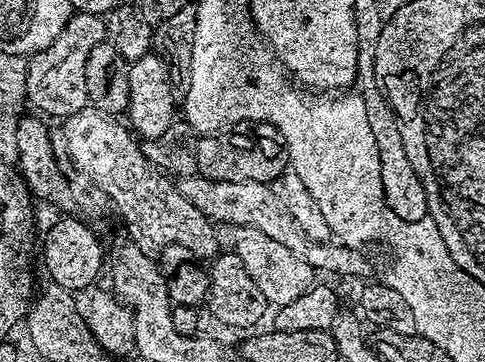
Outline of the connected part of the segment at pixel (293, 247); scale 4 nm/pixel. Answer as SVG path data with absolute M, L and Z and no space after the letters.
M203 176L187 177L180 182L181 194L214 223L230 221L233 227L248 227L263 231L267 239L275 239L275 243L283 243L287 251L295 251L299 259L306 261L314 271L321 269L325 273L338 273L341 277L369 277L373 273L373 265L364 257L360 248L344 243L316 241L283 207L283 203L273 194L266 183L223 183L212 181Z

